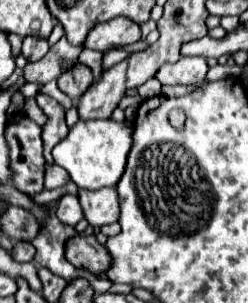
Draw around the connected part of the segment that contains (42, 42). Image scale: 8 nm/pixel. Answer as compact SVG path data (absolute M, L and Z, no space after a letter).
M24 37L24 43L22 43L22 55L28 59L28 61L38 61L42 59L46 53L48 53L50 45L48 45L48 39L44 37Z

